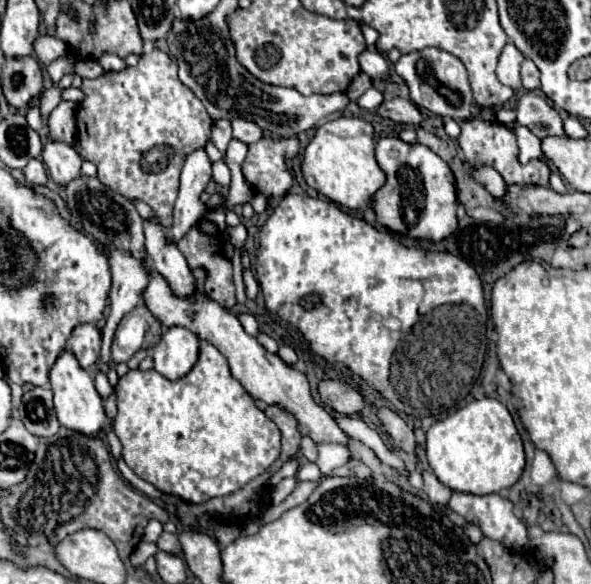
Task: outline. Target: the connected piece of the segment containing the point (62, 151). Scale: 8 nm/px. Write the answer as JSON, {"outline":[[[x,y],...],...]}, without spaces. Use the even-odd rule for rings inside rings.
{"outline":[[[46,142],[44,152],[42,152],[42,160],[52,176],[52,180],[60,186],[70,184],[72,180],[80,178],[80,166],[82,166],[82,158],[80,154],[62,142]]]}

